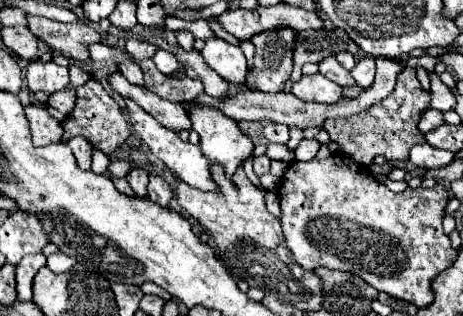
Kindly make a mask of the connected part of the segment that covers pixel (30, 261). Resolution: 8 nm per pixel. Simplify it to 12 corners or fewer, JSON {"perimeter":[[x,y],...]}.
{"perimeter":[[43,254],[25,256],[17,264],[19,300],[31,300],[31,282]]}

